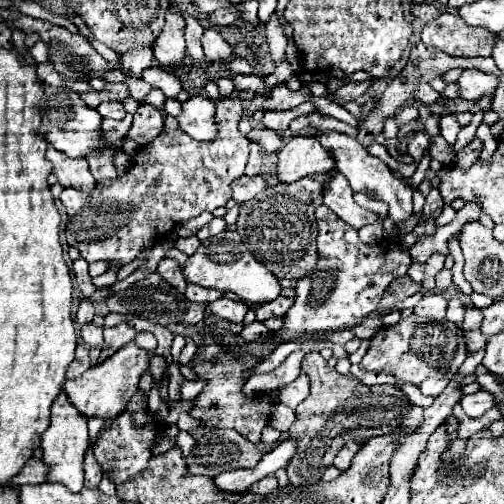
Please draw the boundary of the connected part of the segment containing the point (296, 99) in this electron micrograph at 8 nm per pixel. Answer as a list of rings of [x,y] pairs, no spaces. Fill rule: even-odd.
[[[277,85],[277,87],[271,91],[271,95],[269,95],[267,103],[265,103],[265,111],[291,109],[291,107],[297,107],[299,103],[303,103],[303,101],[307,101],[307,99],[309,99],[307,89],[301,89],[299,93],[295,93],[295,91],[291,91],[291,89],[287,89],[285,85]]]

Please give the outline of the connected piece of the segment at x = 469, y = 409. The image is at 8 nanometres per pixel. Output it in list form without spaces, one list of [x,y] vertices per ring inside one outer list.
[[[481,389],[473,395],[463,395],[461,397],[461,407],[469,417],[481,417],[485,411],[489,411],[491,407],[495,407],[495,399],[489,391]]]

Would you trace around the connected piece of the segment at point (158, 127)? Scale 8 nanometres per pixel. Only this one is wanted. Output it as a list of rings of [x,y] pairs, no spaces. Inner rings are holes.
[[[143,103],[133,115],[133,125],[127,137],[131,137],[137,145],[147,145],[161,131],[163,131],[163,113],[157,107]]]

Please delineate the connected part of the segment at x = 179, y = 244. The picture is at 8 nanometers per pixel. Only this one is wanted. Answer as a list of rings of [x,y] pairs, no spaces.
[[[193,235],[193,237],[179,237],[179,239],[175,241],[175,247],[177,247],[179,251],[183,251],[185,255],[191,255],[191,253],[197,251],[199,239],[197,239],[195,235]]]

